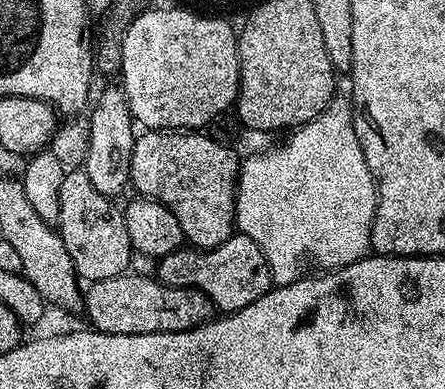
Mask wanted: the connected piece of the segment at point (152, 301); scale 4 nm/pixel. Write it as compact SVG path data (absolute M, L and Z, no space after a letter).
M125 273L106 277L97 283L88 283L82 295L82 311L88 314L91 330L107 335L145 335L155 331L185 331L205 322L213 314L214 307L207 295L191 287L171 287L155 277Z

